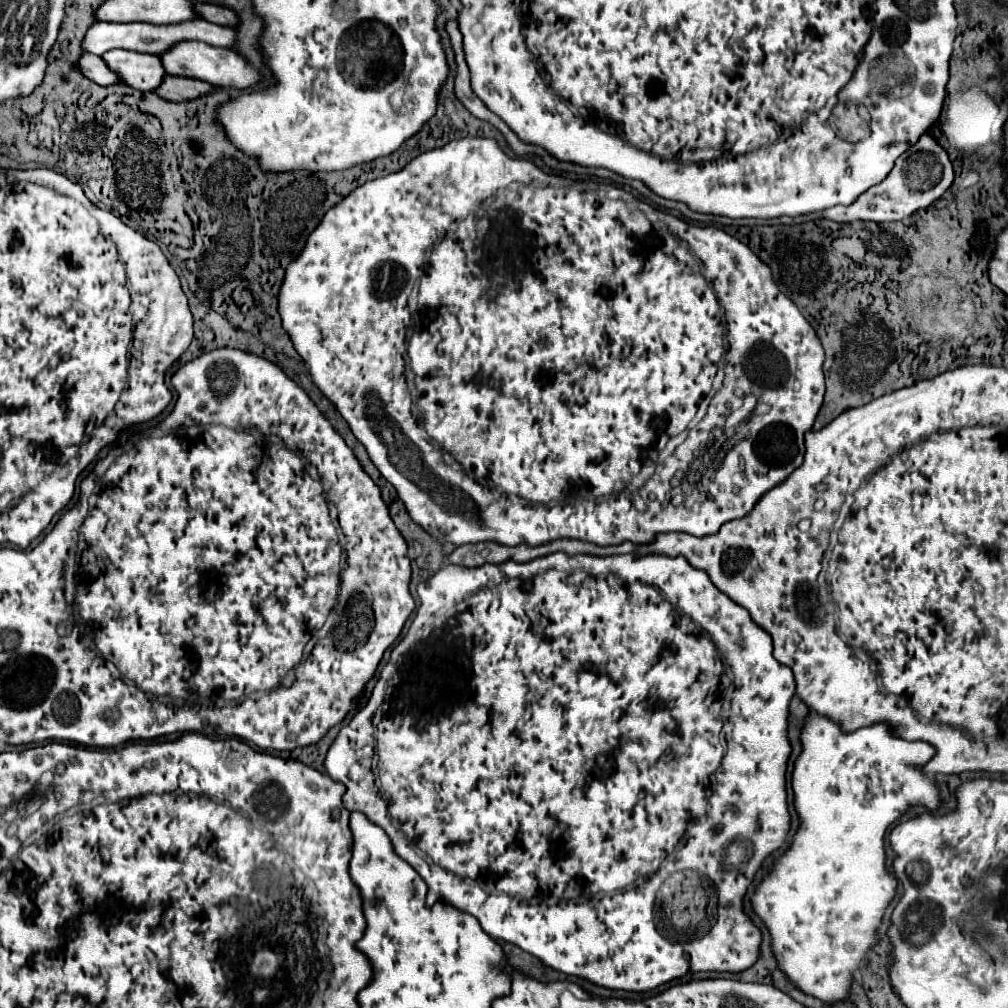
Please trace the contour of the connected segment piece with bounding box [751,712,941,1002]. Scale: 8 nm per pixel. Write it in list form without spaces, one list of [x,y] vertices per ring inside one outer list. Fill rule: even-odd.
[[[813,712],[805,722],[801,742],[803,752],[792,773],[800,827],[790,848],[775,858],[773,868],[763,877],[765,880],[759,884],[751,902],[753,910],[763,918],[771,932],[775,956],[787,978],[791,978],[799,990],[815,994],[815,998],[835,1002],[835,998],[845,998],[849,994],[853,972],[863,964],[867,950],[877,942],[875,932],[883,910],[895,896],[897,882],[887,874],[883,864],[887,828],[909,806],[923,804],[935,810],[941,804],[935,780],[913,766],[929,762],[935,750],[925,742],[895,738],[885,724],[847,734],[841,732],[835,722]]]

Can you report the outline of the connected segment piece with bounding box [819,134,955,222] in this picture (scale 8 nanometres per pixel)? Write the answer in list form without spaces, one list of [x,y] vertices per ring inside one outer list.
[[[929,134],[923,136],[915,146],[911,146],[895,164],[895,170],[877,186],[863,192],[853,204],[849,206],[835,206],[823,210],[819,216],[829,218],[833,222],[855,222],[855,220],[873,220],[873,222],[897,222],[909,218],[913,212],[931,206],[939,200],[945,190],[953,184],[955,172],[951,160],[941,144]]]

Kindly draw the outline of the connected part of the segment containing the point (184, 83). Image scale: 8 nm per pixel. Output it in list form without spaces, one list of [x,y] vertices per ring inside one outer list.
[[[167,76],[163,80],[163,86],[159,86],[159,90],[155,90],[161,98],[171,100],[171,102],[187,102],[187,100],[195,100],[201,96],[207,96],[213,92],[213,86],[209,82],[203,80],[195,80],[195,78],[181,78],[181,76]]]

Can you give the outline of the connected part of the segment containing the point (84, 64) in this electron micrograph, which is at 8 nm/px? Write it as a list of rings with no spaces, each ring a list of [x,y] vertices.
[[[83,54],[79,66],[81,66],[81,72],[83,72],[89,80],[97,82],[99,86],[121,84],[119,74],[113,72],[113,70],[103,62],[101,56],[95,56],[95,54]]]

